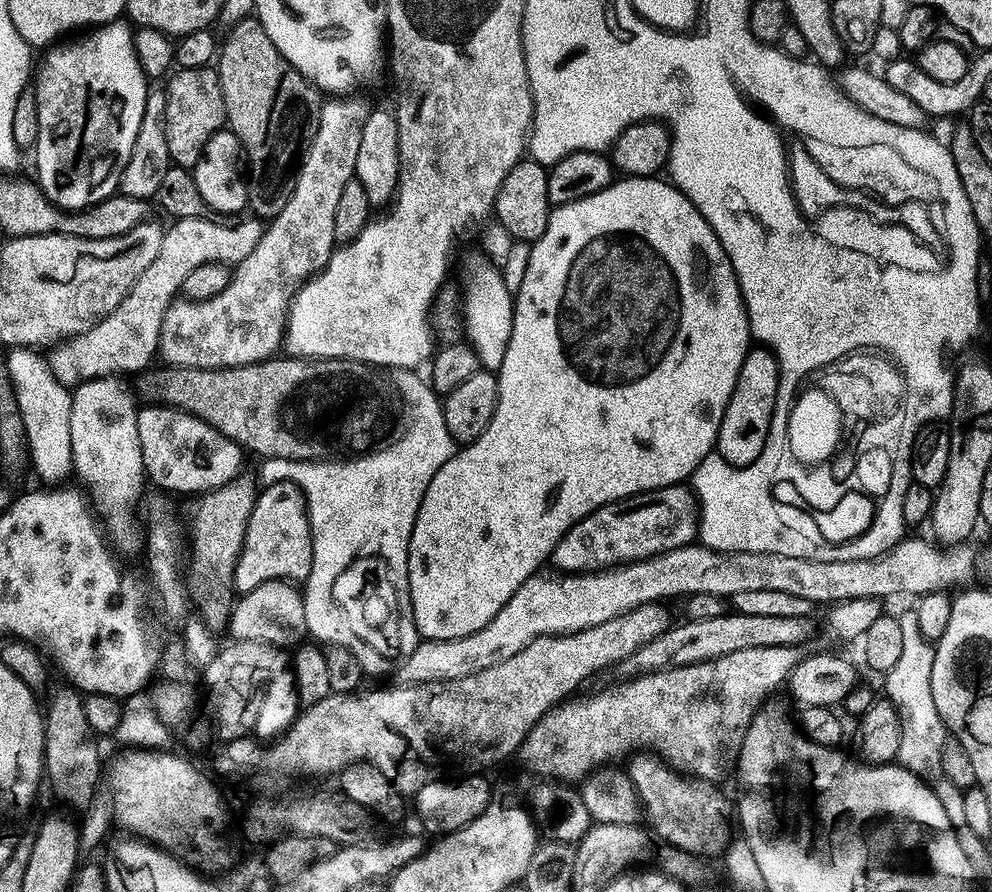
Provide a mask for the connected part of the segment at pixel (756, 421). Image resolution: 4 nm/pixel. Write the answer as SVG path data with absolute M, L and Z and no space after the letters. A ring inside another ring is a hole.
M763 346L749 347L742 362L742 370L738 370L738 382L726 406L726 414L722 418L722 426L716 439L715 451L733 468L750 466L762 454L766 438L770 434L772 415L776 412L779 381L780 364L776 361L775 354Z

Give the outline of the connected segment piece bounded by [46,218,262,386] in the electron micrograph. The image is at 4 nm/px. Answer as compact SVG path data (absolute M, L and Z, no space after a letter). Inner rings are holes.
M186 218L185 220L169 223L170 226L167 225L162 238L162 246L158 250L158 258L154 258L154 262L150 262L150 266L146 266L146 270L138 278L138 282L134 282L134 286L126 294L126 298L122 298L122 302L118 307L109 316L103 316L103 318L96 321L91 328L78 333L71 340L65 340L55 345L49 351L52 353L47 353L46 359L54 378L58 378L58 382L65 386L79 386L85 380L99 380L101 378L112 378L117 374L124 374L120 372L143 373L149 367L147 364L151 362L152 356L154 360L157 355L164 315L168 305L180 292L186 274L190 274L190 270L195 270L198 266L206 266L207 264L223 264L225 266L241 264L254 250L254 246L258 246L262 235L261 221L256 218L247 219L236 225L232 222L215 224L202 218Z

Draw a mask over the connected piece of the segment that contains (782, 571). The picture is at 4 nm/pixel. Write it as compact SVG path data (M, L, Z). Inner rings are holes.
M905 538L888 552L884 552L880 556L875 556L873 560L835 560L834 562L826 562L825 560L790 558L790 554L770 554L769 552L716 552L713 548L689 546L686 548L675 548L669 552L660 552L659 555L652 556L648 560L636 560L633 564L622 564L619 568L606 568L602 572L574 572L571 574L555 574L556 576L537 574L530 578L526 578L526 582L522 582L522 586L518 586L518 590L514 590L510 602L506 602L506 606L502 606L502 610L498 610L498 614L494 614L494 618L490 618L490 622L486 626L482 626L482 630L478 630L474 634L466 634L462 638L454 638L453 640L421 639L419 643L417 643L416 649L414 649L409 656L403 657L403 659L395 665L395 668L397 667L395 683L399 685L399 687L409 688L412 684L437 684L438 682L454 682L458 678L470 678L470 674L478 674L478 670L486 670L486 666L498 666L498 662L506 662L506 658L514 658L514 654L518 654L518 650L526 650L526 646L530 646L530 642L534 642L534 638L542 638L543 636L565 636L571 632L581 632L587 628L598 626L602 622L610 622L610 618L617 618L619 615L626 614L628 611L632 611L635 607L642 606L644 603L650 603L652 601L667 601L667 596L687 598L696 594L712 594L718 597L731 598L734 594L742 594L745 590L782 590L782 594L794 594L795 597L806 598L814 606L820 606L820 604L824 604L823 606L831 606L839 604L841 600L857 600L858 598L885 598L884 596L896 596L899 592L904 596L921 598L927 595L928 592L949 589L950 584L960 584L971 574L972 563L976 560L976 552L974 549L968 547L969 545L967 543L957 544L955 547L945 547L937 546L928 538L927 540L911 540L911 538Z

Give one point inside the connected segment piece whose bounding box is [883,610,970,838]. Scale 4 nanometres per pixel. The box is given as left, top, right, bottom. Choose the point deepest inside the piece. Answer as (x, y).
(908, 683)

